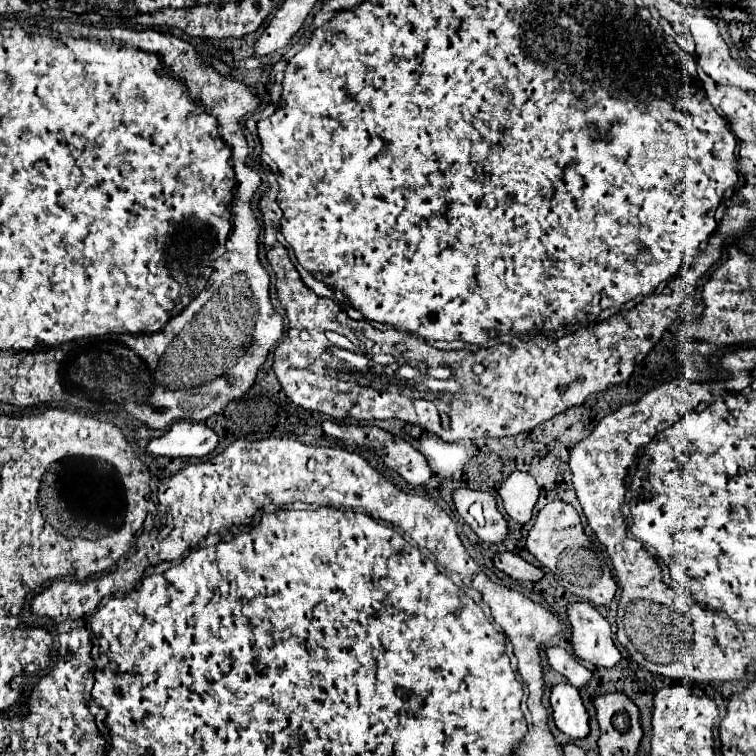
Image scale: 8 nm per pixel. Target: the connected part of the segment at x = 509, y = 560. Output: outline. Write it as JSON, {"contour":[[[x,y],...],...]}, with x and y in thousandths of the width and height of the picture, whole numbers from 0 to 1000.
{"contour":[[[657,730],[652,735],[652,749],[687,770],[710,770],[718,765],[716,751],[700,746],[697,741],[692,741],[689,735],[684,735],[679,730]]]}

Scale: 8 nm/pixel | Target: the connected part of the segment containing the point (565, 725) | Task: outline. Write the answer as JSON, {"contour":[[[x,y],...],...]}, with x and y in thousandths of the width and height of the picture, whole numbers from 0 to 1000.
{"contour":[[[742,902],[729,910],[729,937],[734,958],[742,968],[763,976],[776,976],[779,971],[779,947],[769,929],[769,921],[761,907],[753,902]]]}

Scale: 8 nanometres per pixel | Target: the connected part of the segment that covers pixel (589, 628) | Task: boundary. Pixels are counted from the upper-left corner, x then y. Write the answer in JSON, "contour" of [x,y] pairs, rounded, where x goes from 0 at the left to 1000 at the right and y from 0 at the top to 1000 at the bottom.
{"contour":[[[758,796],[750,802],[755,825],[755,854],[761,868],[787,881],[808,884],[821,873],[821,862],[808,847],[806,823],[779,796]]]}

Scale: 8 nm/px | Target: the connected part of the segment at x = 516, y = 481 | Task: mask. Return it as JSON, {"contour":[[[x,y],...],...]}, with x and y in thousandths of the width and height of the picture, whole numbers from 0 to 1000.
{"contour":[[[679,624],[663,640],[660,656],[665,661],[668,677],[679,688],[694,693],[705,683],[705,672],[708,672],[708,664],[713,659],[713,643],[710,643],[710,638],[705,635],[702,627],[697,627],[697,624]]]}

